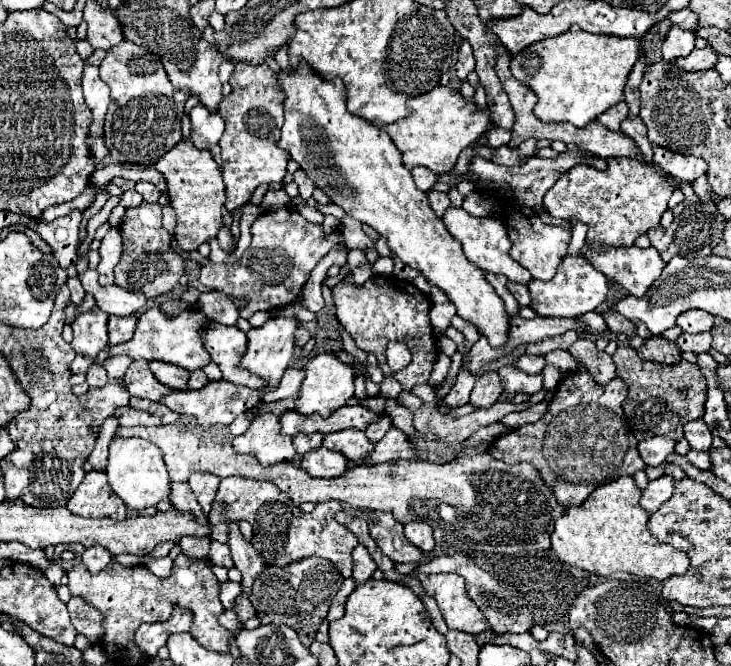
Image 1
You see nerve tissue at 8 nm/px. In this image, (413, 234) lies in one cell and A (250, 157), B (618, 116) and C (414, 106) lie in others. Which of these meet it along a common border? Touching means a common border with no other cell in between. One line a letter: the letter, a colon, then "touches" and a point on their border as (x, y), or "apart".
A: touches (283, 118)
B: apart
C: touches (396, 147)

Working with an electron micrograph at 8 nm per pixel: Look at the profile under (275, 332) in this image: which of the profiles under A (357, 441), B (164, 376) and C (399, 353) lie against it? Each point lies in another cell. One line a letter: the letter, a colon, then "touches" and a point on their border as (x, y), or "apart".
A: apart
B: apart
C: apart

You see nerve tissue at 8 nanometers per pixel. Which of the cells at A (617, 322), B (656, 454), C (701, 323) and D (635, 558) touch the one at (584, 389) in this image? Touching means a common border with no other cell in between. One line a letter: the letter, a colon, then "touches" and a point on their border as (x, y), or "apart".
A: apart
B: touches (640, 455)
C: apart
D: touches (598, 487)

